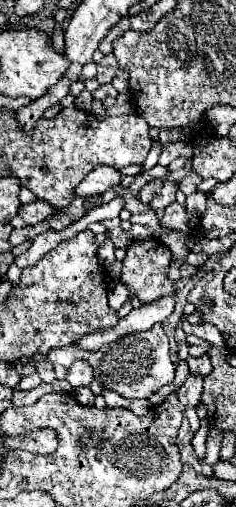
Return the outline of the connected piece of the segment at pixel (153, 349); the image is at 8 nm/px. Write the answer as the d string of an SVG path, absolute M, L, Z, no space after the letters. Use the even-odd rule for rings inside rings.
M162 324L152 326L148 332L136 332L132 336L124 336L118 342L112 342L96 352L84 352L76 346L52 348L48 352L48 358L52 364L60 364L64 368L68 368L68 364L72 364L78 358L90 362L90 366L94 368L94 378L102 384L102 388L116 390L118 394L122 394L126 398L148 398L158 388L170 384L176 376L174 374L176 366L170 360L168 336L166 336Z

